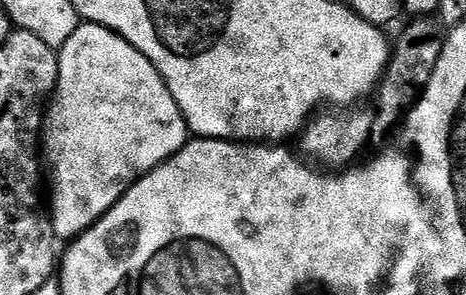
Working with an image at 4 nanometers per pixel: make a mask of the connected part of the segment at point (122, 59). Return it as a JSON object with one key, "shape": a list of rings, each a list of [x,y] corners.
{"shape":[[[80,22],[78,29],[65,41],[63,46],[58,48],[59,56],[59,80],[55,86],[53,98],[48,102],[46,112],[43,116],[43,134],[41,136],[41,155],[45,160],[46,170],[49,172],[49,183],[51,179],[51,195],[49,191],[49,214],[51,224],[55,230],[56,240],[74,241],[89,230],[107,210],[116,203],[124,193],[138,181],[142,175],[148,175],[154,167],[160,167],[167,159],[172,159],[175,154],[189,141],[187,122],[161,73],[151,62],[142,55],[129,41],[125,41],[116,31],[110,31],[108,27],[102,27],[100,23]]]}

